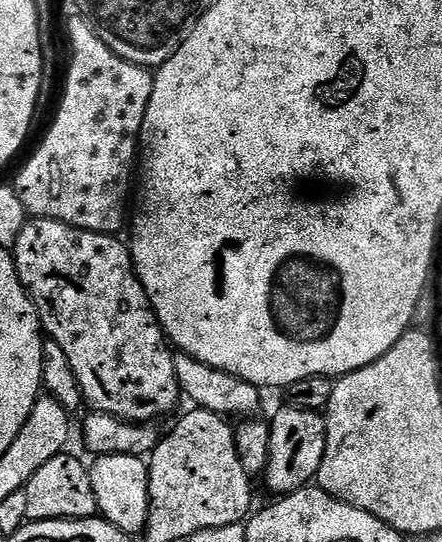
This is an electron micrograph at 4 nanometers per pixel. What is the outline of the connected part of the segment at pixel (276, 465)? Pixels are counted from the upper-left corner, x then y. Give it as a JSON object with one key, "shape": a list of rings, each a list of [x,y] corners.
{"shape":[[[282,407],[282,412],[277,412],[271,419],[269,430],[269,461],[263,473],[263,481],[276,494],[298,492],[301,488],[312,485],[317,479],[317,471],[323,462],[325,453],[325,417],[321,412],[299,410],[298,408]]]}

